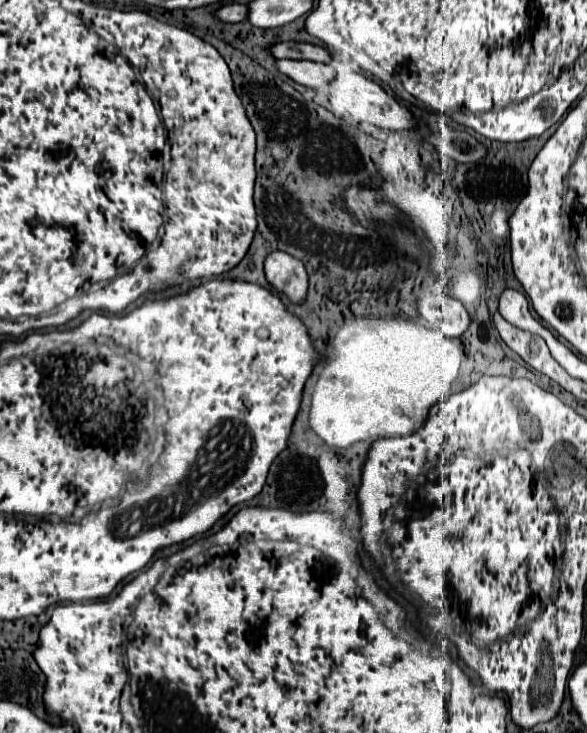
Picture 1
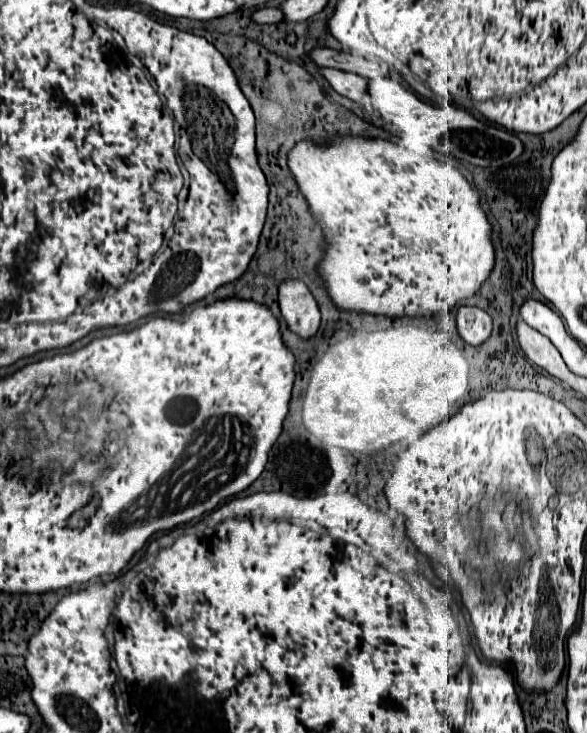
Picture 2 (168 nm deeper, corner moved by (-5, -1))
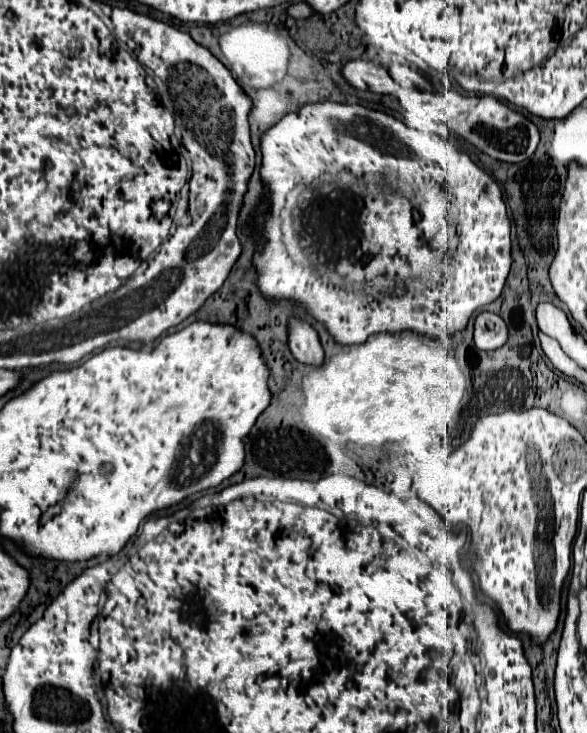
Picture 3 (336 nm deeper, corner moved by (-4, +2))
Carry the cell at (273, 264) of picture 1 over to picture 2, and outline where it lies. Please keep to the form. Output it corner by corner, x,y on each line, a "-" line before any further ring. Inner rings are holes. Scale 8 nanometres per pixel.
289,279
279,287
279,307
287,327
301,339
315,337
319,329
319,307
303,281

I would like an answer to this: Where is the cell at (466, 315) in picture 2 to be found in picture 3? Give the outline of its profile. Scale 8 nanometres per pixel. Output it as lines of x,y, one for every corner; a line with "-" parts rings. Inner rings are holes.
480,312
474,320
474,342
480,350
496,350
508,338
508,328
498,314

